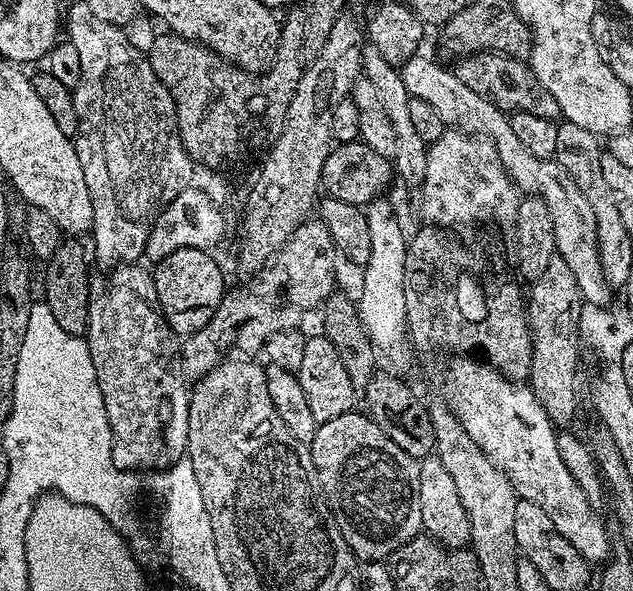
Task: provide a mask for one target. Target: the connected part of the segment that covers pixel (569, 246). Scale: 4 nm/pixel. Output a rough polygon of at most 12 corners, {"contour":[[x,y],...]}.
{"contour":[[424,53],[409,96],[489,139],[517,188],[546,203],[555,254],[581,299],[607,304],[594,209],[570,173],[534,157],[511,118]]}

